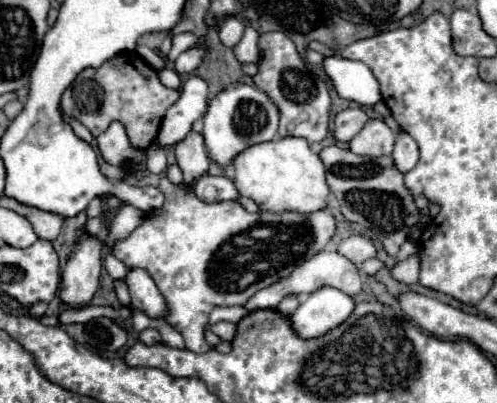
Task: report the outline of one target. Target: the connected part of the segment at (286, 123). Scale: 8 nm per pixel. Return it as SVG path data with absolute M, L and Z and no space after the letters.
M261 33L259 35L259 61L257 61L257 75L253 81L259 89L263 89L271 101L281 111L279 135L281 137L303 137L309 143L317 143L325 139L329 113L331 113L331 97L329 87L325 81L317 79L307 67L303 57L299 55L295 43L285 33Z

